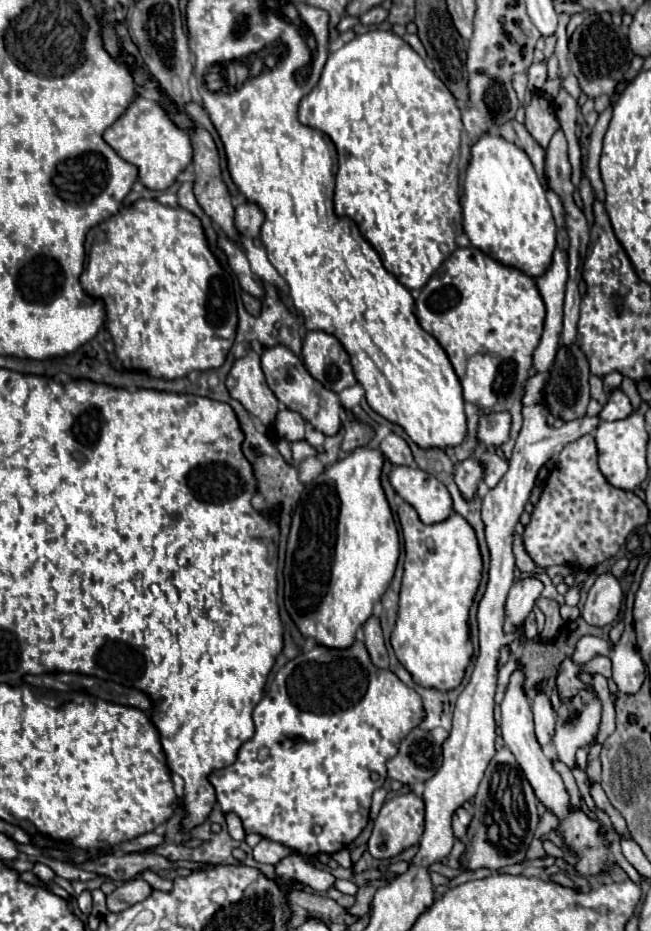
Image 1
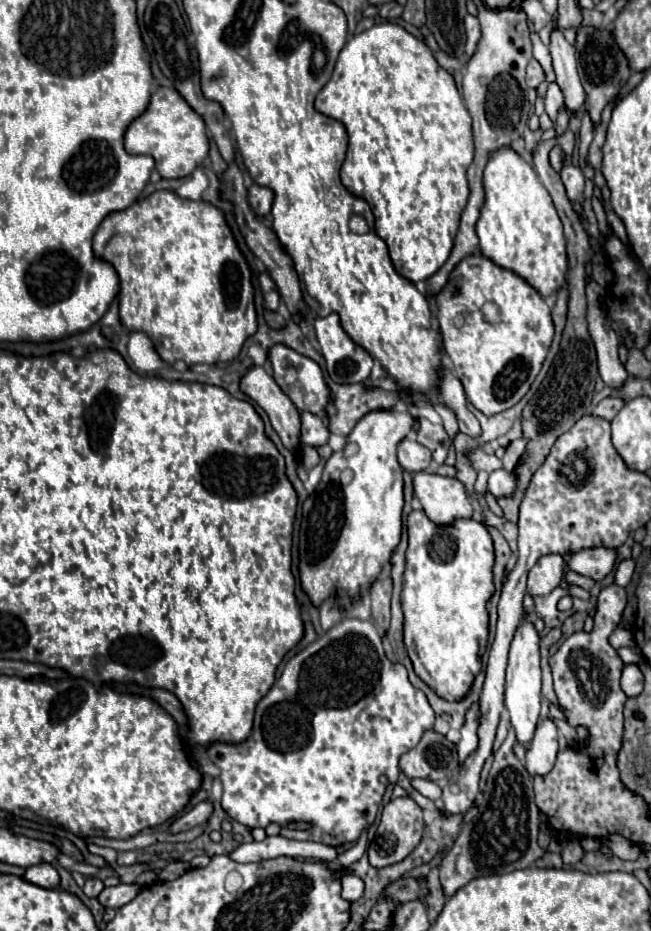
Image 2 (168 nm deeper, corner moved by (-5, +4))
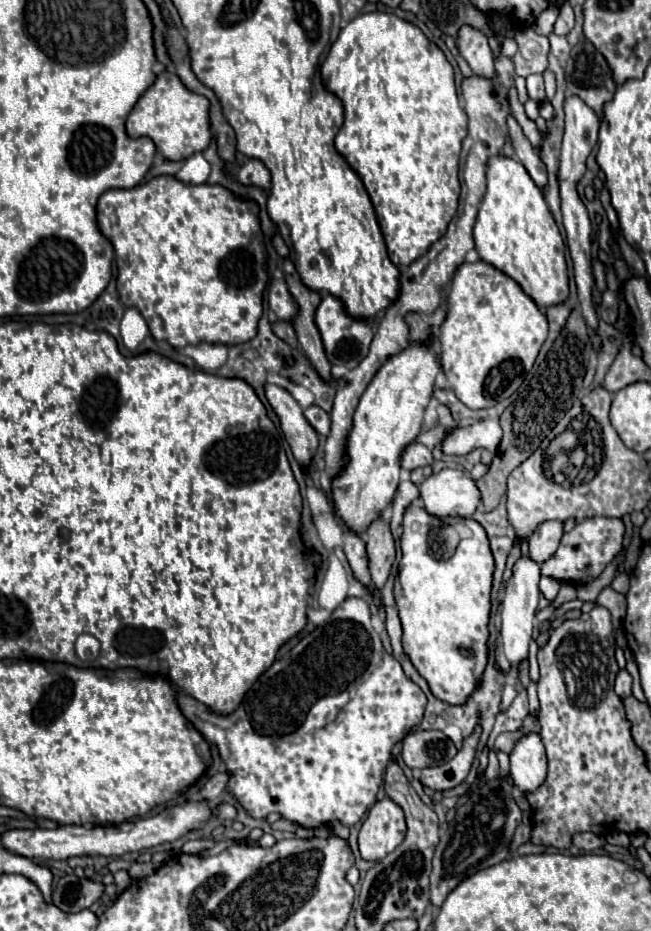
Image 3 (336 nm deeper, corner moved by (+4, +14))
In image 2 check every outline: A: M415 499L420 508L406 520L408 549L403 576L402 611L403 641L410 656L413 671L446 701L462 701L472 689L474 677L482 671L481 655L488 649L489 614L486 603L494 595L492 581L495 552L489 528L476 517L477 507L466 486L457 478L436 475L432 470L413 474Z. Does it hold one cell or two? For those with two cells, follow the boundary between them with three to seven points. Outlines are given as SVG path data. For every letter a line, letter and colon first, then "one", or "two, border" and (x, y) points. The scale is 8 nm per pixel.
A: two, border (419, 508), (437, 524), (447, 524), (458, 518), (475, 517)

